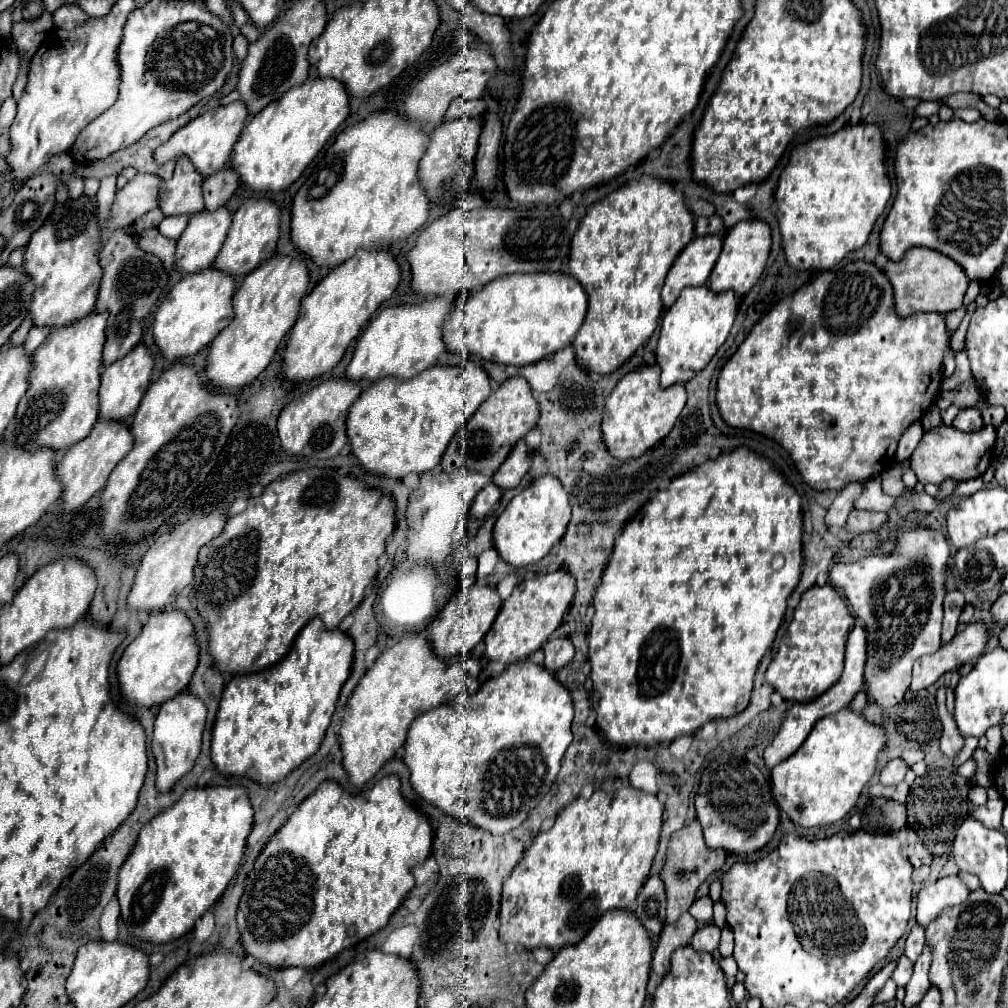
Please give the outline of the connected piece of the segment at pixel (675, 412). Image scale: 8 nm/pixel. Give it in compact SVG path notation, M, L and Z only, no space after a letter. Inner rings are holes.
M642 366L626 374L604 404L602 442L606 450L618 460L632 460L642 456L646 450L650 450L654 444L658 444L668 436L684 404L686 404L684 386L674 384L672 388L666 390L660 388L660 368Z

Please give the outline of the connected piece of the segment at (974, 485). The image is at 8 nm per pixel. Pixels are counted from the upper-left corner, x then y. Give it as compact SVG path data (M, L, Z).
M981 477L962 481L956 487L954 494L956 496L969 496L984 487L984 483Z

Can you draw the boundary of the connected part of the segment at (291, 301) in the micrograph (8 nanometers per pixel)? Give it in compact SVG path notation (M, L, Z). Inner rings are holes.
M272 256L252 276L246 276L232 298L234 318L210 342L206 358L206 376L212 386L236 390L248 386L272 360L278 344L290 332L298 318L300 300L308 288L308 268L302 260L290 256Z

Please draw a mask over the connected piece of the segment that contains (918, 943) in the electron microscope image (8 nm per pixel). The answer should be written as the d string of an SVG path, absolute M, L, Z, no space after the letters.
M914 924L908 938L906 938L904 954L914 962L922 954L922 948L924 948L924 928L920 924Z

